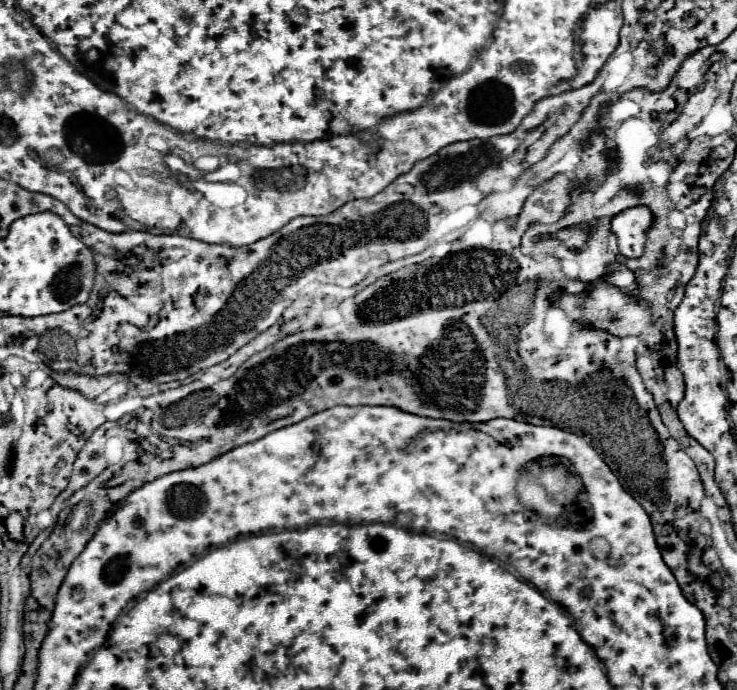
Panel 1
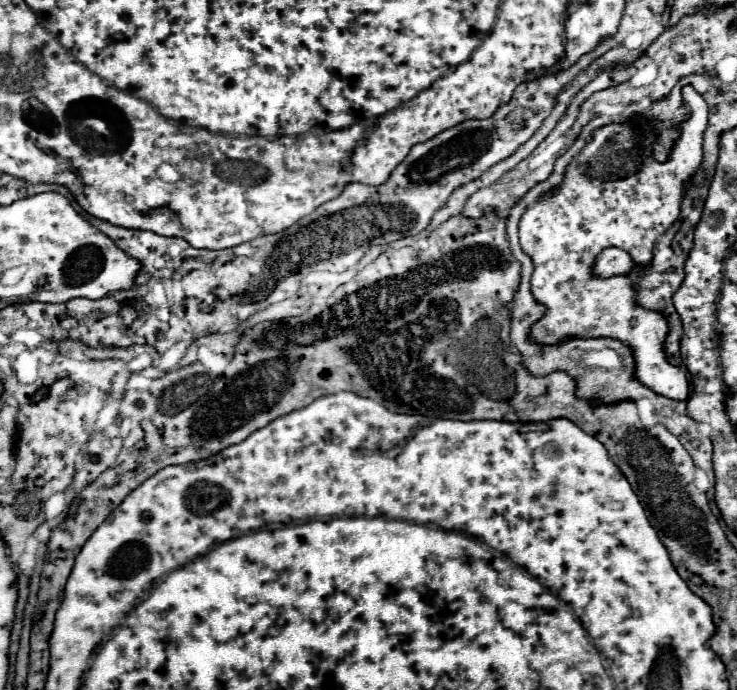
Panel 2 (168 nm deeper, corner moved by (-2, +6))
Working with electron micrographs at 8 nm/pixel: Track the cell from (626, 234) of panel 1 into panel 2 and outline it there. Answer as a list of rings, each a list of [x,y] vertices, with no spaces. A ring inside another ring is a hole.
[[[692,85],[682,87],[682,103],[688,109],[688,117],[678,125],[680,137],[670,149],[668,161],[660,163],[652,157],[652,145],[656,141],[654,125],[648,117],[632,115],[626,123],[610,123],[592,133],[592,141],[584,145],[584,149],[566,165],[562,185],[550,189],[544,197],[532,203],[520,223],[518,237],[522,251],[532,259],[534,273],[530,279],[532,297],[546,307],[546,313],[540,317],[540,323],[558,337],[558,341],[566,339],[594,339],[594,337],[610,337],[618,339],[632,349],[634,355],[634,377],[652,389],[658,395],[668,399],[688,399],[688,381],[682,367],[668,363],[664,341],[668,335],[668,321],[660,311],[648,311],[636,303],[636,283],[642,275],[642,269],[652,263],[652,249],[656,237],[662,235],[678,217],[680,203],[688,187],[690,179],[696,175],[702,163],[702,133],[708,125],[708,105],[696,93]],[[606,247],[620,247],[630,253],[634,261],[634,269],[628,275],[613,276],[602,279],[594,273],[594,261],[598,253]]]

